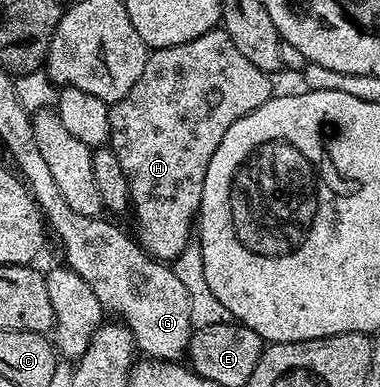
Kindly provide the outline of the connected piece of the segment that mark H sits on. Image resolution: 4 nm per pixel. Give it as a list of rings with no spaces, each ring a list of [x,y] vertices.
[[[217,28],[186,44],[152,50],[146,60],[146,68],[142,68],[142,76],[138,76],[138,84],[134,84],[122,100],[111,103],[110,145],[130,184],[130,214],[136,217],[136,226],[140,229],[138,241],[153,258],[174,260],[182,248],[188,246],[200,212],[210,156],[214,156],[218,144],[222,144],[222,136],[226,136],[226,128],[230,128],[234,120],[242,120],[242,116],[273,97],[274,89],[268,78],[271,78],[269,71],[250,64],[250,60],[238,52],[228,33]]]

